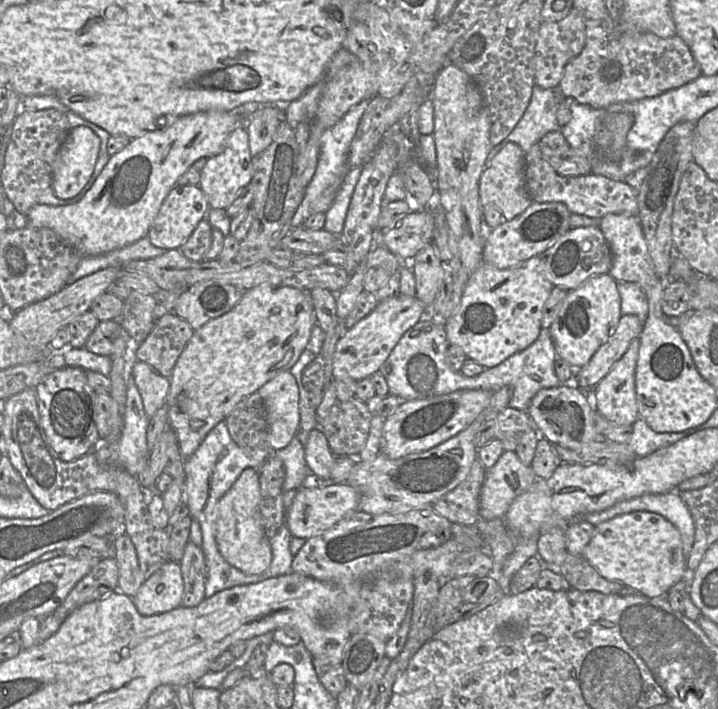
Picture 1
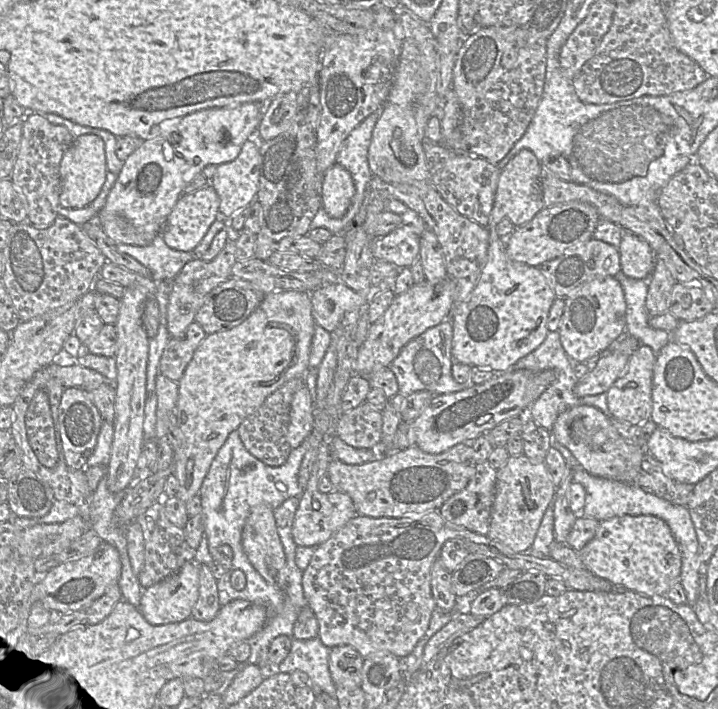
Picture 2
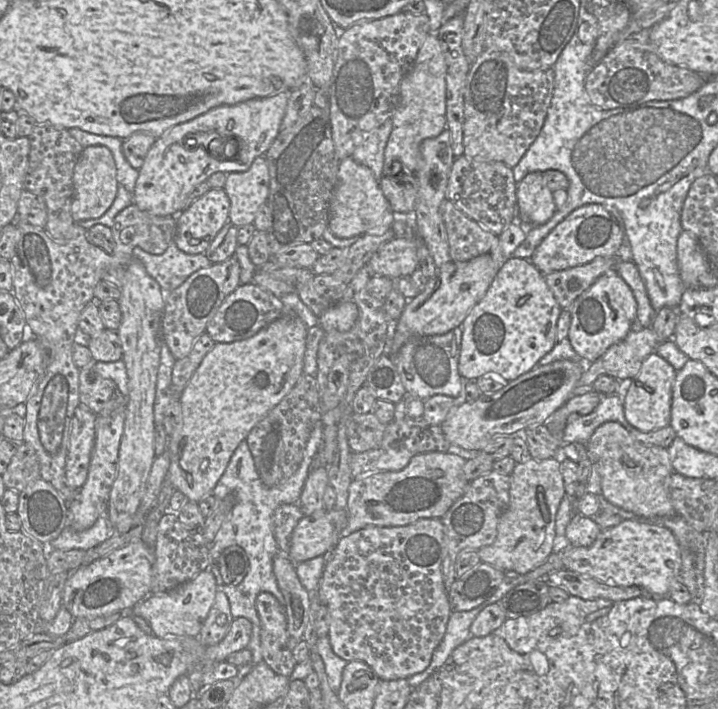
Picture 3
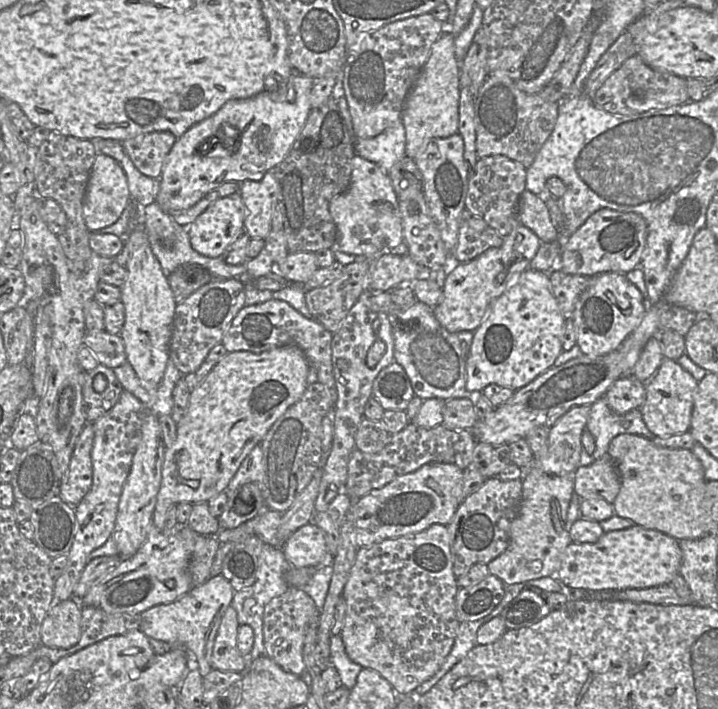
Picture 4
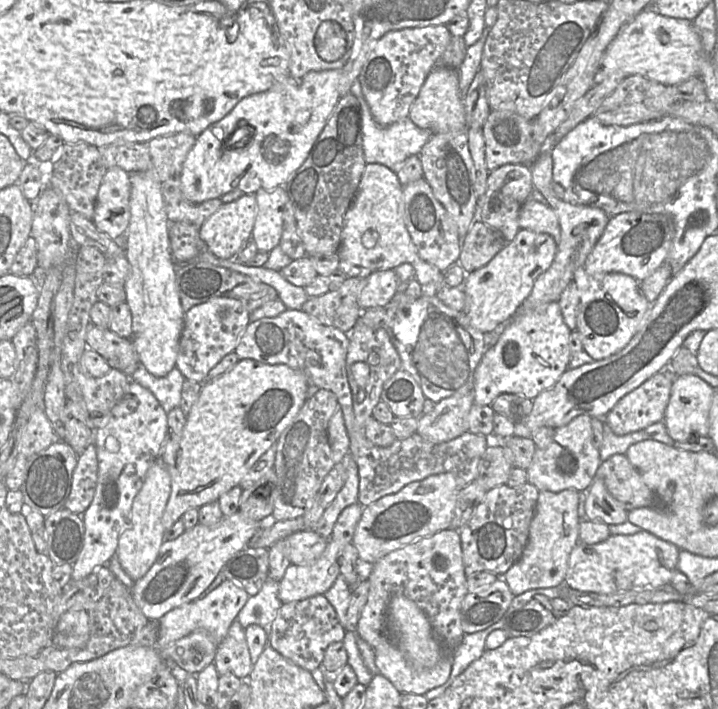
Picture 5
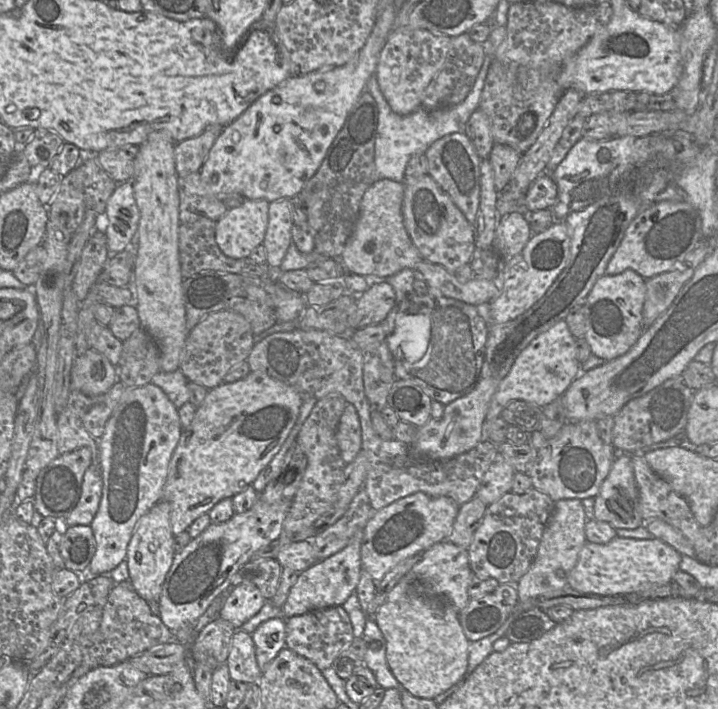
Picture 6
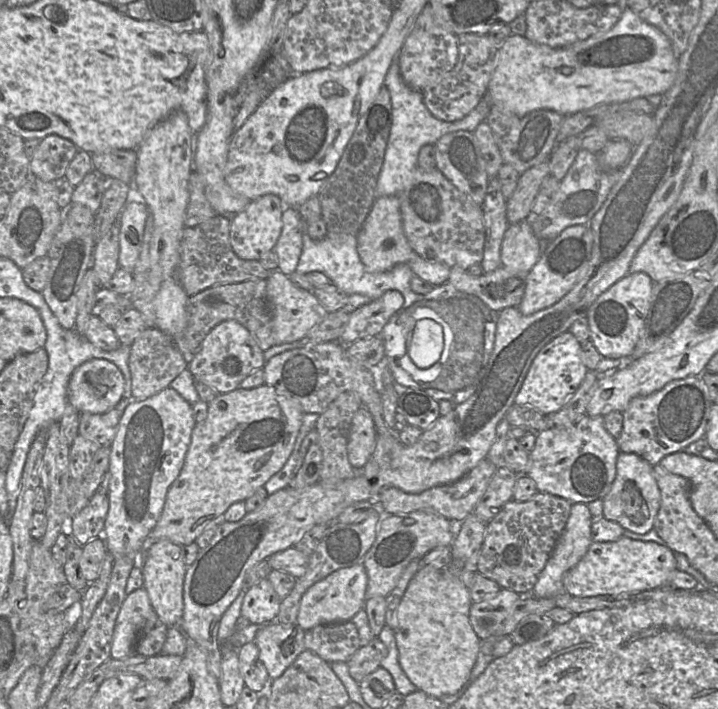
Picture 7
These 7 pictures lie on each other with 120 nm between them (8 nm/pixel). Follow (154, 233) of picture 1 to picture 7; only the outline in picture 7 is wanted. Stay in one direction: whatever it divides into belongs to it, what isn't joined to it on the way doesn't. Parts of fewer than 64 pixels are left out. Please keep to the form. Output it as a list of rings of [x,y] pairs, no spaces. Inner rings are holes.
[[[267,194],[250,201],[239,213],[230,217],[230,243],[235,254],[243,260],[260,260],[268,251],[273,251],[281,234],[282,213],[286,204],[276,195]]]

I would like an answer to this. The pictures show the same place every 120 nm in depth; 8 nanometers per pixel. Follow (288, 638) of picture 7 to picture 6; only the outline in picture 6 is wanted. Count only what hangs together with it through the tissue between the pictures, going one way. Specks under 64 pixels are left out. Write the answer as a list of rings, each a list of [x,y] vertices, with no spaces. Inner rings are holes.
[[[269,619],[261,623],[251,634],[257,664],[263,672],[268,664],[285,648],[286,627],[285,619]]]

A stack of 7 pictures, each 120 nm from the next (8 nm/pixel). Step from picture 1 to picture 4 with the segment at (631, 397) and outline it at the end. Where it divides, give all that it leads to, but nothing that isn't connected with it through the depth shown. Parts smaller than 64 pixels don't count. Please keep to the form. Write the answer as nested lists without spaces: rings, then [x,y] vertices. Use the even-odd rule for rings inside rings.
[[[664,357],[656,373],[645,383],[645,387],[645,401],[639,410],[650,432],[660,437],[689,432],[698,381],[676,361]]]

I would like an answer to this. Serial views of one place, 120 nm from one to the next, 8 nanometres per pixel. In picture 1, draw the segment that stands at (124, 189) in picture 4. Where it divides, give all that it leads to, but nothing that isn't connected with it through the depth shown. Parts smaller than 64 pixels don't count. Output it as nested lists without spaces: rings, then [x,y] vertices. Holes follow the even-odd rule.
[[[78,126],[69,131],[57,154],[53,168],[52,189],[58,198],[75,199],[91,186],[99,151],[100,139],[90,128]]]

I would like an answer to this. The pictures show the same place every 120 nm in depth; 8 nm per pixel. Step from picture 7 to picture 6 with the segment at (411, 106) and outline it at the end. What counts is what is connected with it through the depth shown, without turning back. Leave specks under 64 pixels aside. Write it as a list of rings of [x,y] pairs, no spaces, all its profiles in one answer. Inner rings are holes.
[[[489,48],[485,49],[485,60],[467,97],[456,106],[428,111],[419,107],[408,115],[394,113],[383,96],[377,80],[372,76],[366,83],[365,91],[376,101],[378,107],[378,125],[375,140],[373,182],[380,179],[404,181],[405,168],[416,154],[424,153],[436,140],[452,133],[465,133],[465,126],[472,113],[479,108],[482,89],[490,66]]]

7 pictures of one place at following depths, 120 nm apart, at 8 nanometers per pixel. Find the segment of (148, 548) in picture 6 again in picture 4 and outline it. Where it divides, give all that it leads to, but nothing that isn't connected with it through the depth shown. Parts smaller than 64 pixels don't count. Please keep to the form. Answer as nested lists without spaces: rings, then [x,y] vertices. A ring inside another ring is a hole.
[[[148,411],[141,428],[141,440],[136,448],[131,470],[120,496],[112,533],[118,556],[121,558],[132,557],[147,539],[162,479],[164,451],[165,445],[158,417]]]

